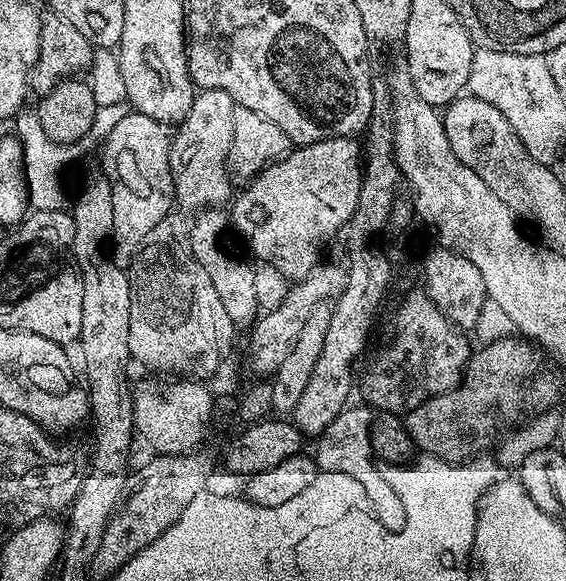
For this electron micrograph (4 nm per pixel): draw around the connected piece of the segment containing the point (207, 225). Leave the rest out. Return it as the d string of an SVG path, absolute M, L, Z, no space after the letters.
M221 208L204 209L193 218L188 228L190 254L208 271L208 279L212 279L212 287L220 294L220 303L224 303L224 312L236 327L253 326L260 316L260 308L256 299L254 269L244 262L237 261L228 250L222 246L222 232L228 229L228 217Z

